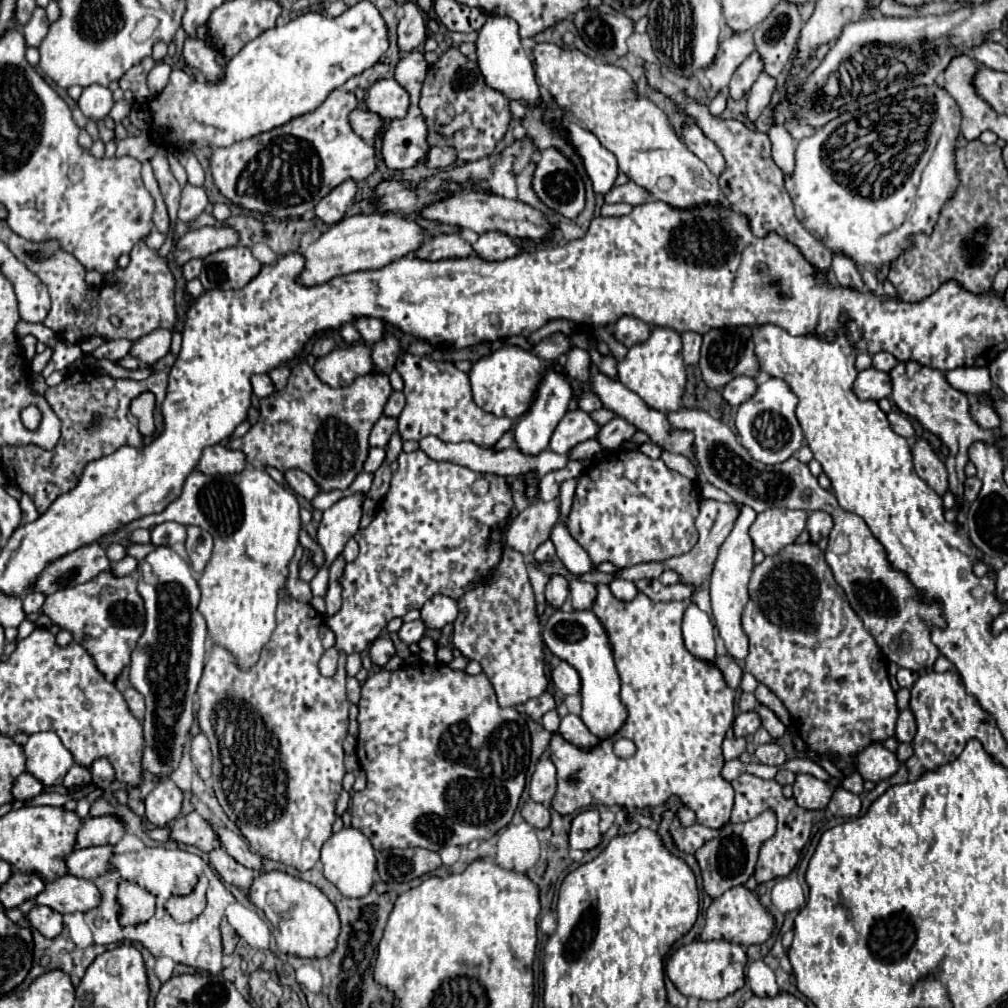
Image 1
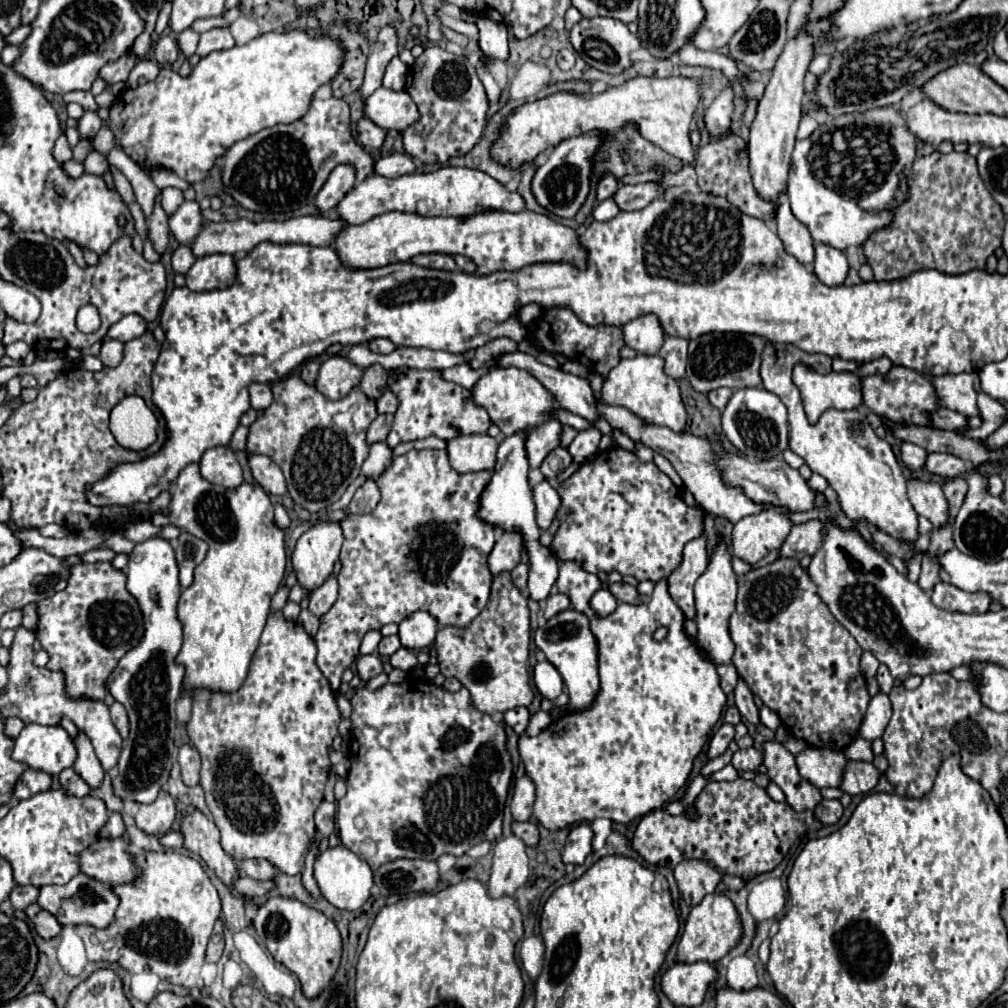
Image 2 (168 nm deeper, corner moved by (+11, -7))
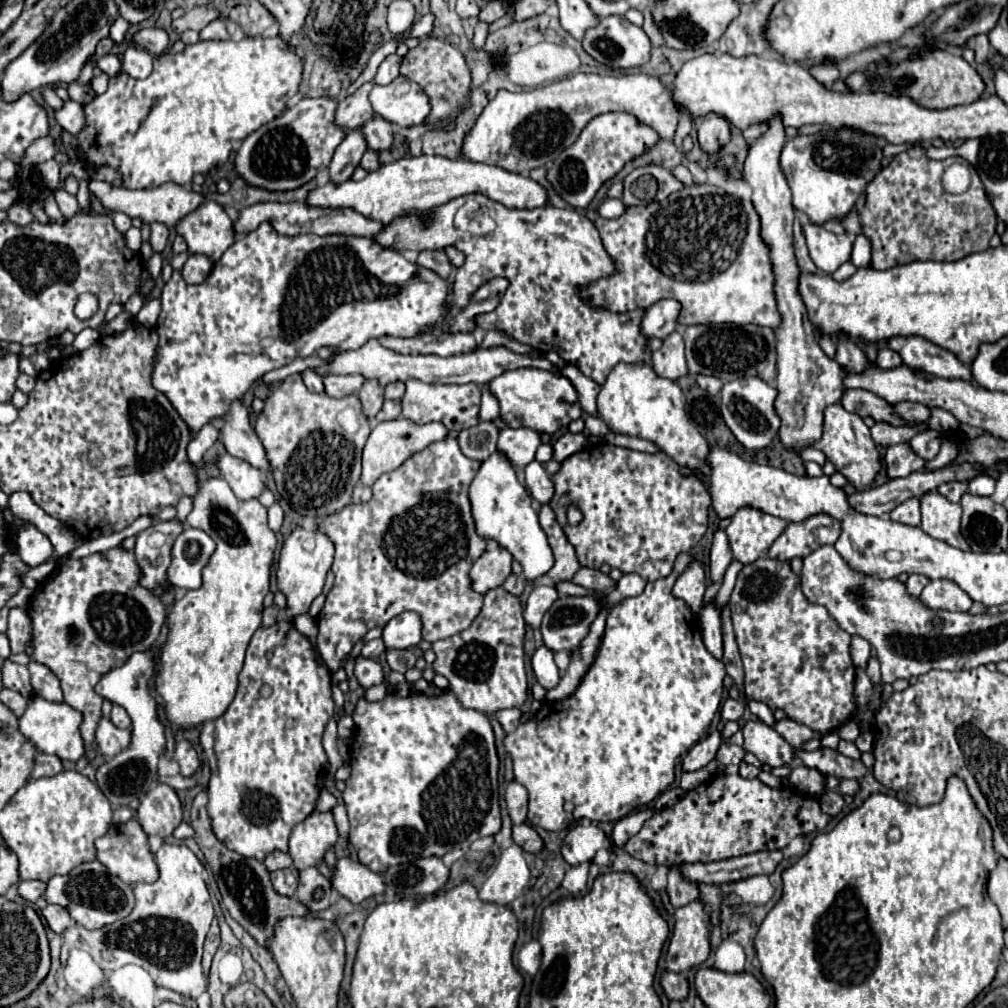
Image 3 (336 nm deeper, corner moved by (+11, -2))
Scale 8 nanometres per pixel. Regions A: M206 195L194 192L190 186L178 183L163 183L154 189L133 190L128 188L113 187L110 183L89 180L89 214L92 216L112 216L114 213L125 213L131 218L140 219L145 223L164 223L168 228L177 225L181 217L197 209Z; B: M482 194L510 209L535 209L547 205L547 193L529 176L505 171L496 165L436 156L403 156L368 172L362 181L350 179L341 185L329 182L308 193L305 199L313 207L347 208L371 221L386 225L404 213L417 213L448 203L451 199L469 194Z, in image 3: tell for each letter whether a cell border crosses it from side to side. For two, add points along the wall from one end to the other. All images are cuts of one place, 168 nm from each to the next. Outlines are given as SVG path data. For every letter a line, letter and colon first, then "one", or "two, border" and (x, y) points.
A: two, border (89, 192), (92, 192), (113, 213)
B: one

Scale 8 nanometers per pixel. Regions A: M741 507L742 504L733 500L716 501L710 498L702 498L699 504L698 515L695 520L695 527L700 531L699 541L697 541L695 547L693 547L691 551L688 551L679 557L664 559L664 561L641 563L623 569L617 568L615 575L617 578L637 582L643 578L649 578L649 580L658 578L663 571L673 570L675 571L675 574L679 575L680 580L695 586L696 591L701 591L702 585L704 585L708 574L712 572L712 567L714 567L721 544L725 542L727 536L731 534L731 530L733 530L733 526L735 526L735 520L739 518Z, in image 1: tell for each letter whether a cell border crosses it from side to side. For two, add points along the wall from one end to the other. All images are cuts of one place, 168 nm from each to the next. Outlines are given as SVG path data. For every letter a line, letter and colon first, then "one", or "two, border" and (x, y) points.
A: one

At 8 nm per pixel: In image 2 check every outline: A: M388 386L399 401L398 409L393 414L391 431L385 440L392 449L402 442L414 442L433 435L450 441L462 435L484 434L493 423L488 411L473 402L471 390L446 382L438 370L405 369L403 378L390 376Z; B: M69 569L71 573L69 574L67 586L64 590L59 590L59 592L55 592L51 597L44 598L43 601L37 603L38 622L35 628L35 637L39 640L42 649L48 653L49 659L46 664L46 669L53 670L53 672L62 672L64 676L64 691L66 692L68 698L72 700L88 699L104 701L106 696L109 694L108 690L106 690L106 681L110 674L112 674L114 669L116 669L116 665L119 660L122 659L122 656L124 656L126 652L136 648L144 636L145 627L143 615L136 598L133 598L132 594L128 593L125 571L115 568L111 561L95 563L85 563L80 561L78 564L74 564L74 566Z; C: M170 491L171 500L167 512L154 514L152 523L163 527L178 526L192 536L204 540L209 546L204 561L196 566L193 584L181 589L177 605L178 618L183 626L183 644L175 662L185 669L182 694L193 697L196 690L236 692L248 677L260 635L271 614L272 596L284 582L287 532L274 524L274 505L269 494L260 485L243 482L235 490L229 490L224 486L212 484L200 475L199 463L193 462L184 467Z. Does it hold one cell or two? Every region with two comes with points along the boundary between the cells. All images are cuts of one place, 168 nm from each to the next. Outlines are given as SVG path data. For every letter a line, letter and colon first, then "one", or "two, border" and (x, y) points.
A: one
B: one
C: one

